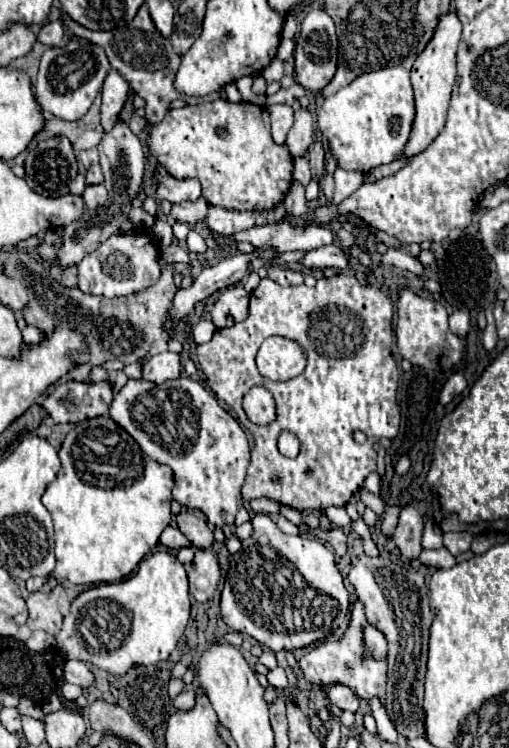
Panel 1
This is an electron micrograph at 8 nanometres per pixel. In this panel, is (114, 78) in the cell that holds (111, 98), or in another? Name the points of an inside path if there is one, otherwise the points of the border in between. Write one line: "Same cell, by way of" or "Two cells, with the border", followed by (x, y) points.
Same cell, by way of (118, 89)

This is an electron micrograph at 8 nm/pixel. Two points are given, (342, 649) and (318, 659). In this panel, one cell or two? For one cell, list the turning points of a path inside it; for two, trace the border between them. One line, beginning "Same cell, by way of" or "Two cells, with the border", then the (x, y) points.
Same cell, by way of (334, 660)

